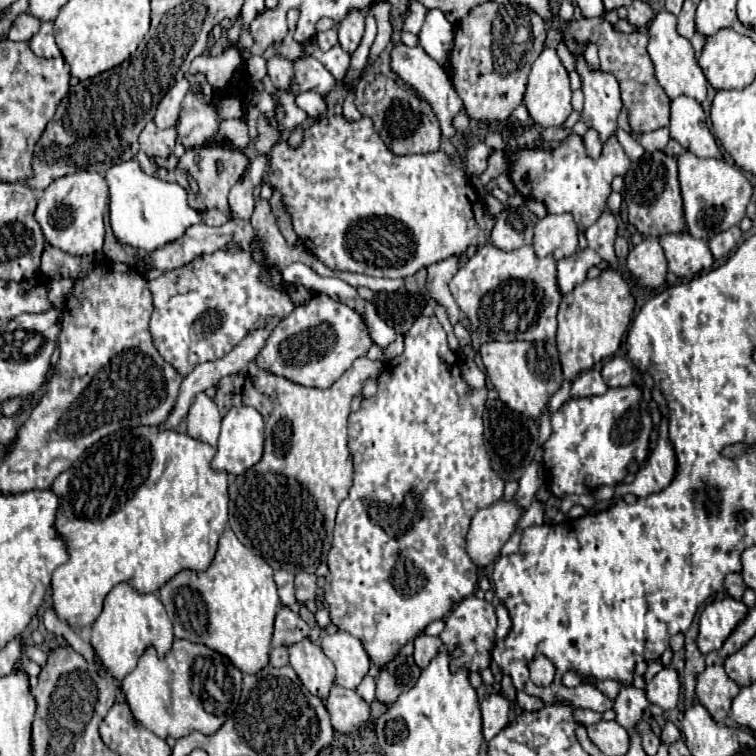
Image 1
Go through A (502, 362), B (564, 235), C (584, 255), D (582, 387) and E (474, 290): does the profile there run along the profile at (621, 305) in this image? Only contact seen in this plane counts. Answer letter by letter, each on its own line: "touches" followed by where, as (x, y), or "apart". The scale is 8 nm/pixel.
A: touches (562, 378)
B: apart
C: touches (575, 286)
D: touches (577, 376)
E: touches (556, 318)

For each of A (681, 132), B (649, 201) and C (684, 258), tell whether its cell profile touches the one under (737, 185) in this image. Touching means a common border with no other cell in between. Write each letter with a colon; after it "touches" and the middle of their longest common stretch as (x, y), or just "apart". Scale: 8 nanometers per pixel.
A: touches (703, 157)
B: touches (681, 194)
C: touches (695, 236)

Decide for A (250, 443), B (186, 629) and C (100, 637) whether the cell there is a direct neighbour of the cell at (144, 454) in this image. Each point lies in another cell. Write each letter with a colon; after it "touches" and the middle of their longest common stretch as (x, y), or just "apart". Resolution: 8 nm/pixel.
A: touches (214, 469)
B: touches (193, 570)
C: touches (111, 590)

